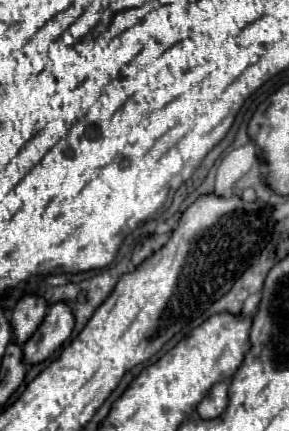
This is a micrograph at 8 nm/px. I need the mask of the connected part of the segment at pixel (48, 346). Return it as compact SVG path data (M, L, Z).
M59 302L49 306L47 316L43 324L37 328L35 336L31 336L27 344L23 344L23 362L27 366L33 366L47 360L71 336L73 324L75 320L67 304Z

